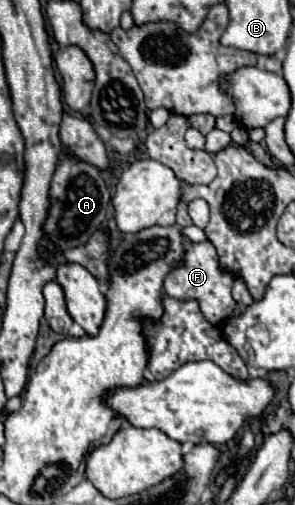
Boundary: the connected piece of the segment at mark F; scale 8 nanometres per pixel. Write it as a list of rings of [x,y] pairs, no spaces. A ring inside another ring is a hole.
[[[191,243],[183,253],[181,263],[169,271],[169,275],[165,277],[165,283],[163,283],[165,293],[169,297],[197,299],[205,319],[213,325],[219,325],[221,321],[229,319],[237,307],[237,303],[231,297],[231,285],[233,285],[233,277],[219,271],[217,253],[211,243]]]

